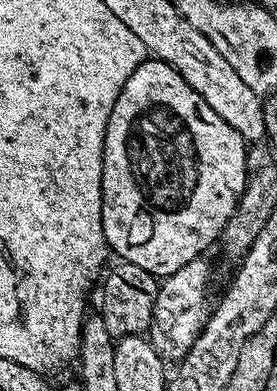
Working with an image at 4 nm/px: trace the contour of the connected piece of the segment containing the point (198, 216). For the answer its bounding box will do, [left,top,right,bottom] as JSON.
[102,58,250,278]

